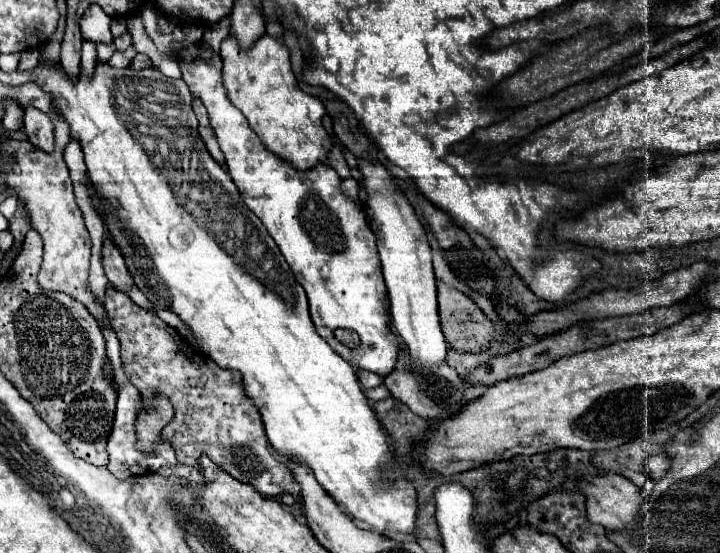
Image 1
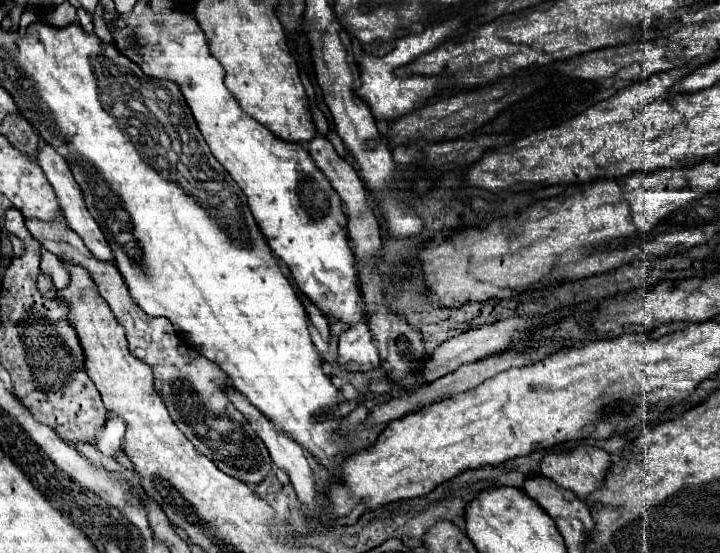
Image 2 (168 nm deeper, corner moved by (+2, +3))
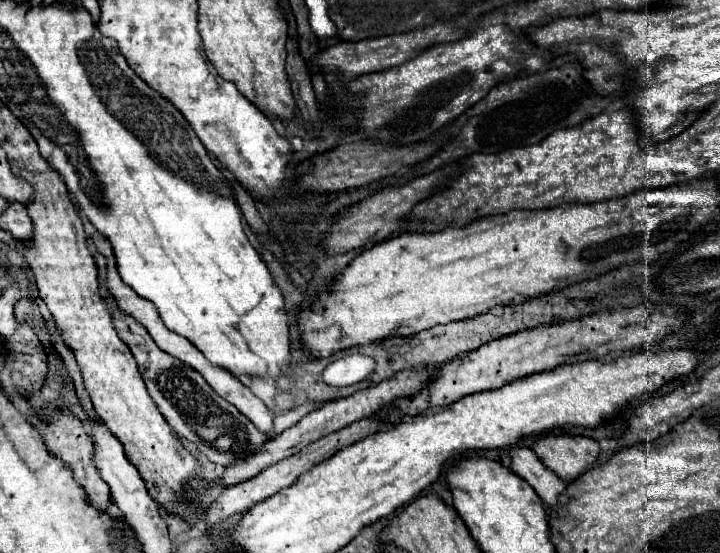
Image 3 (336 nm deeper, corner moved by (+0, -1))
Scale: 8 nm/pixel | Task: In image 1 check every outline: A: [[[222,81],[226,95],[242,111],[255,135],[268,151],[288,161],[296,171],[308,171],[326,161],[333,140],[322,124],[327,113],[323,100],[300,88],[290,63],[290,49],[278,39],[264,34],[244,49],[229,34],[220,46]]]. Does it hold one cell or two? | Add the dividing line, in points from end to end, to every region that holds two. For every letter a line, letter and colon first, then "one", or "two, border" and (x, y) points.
A: one

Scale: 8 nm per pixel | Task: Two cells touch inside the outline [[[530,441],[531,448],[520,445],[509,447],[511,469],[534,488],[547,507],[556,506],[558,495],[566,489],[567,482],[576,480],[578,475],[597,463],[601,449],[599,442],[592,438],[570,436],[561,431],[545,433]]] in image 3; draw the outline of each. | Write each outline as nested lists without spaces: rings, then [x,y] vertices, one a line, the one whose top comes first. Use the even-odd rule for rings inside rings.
[[[561,431],[545,433],[530,441],[541,463],[566,482],[576,480],[595,465],[601,449],[592,438],[570,436]]]
[[[514,445],[509,447],[509,454],[513,472],[534,488],[547,507],[556,506],[558,495],[566,489],[567,482],[546,468],[531,448]]]

